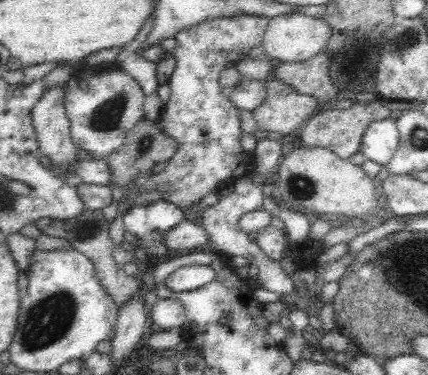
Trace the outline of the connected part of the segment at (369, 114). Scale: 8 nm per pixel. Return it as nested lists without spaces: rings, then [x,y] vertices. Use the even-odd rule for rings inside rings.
[[[356,103],[354,107],[350,109],[334,109],[334,111],[326,111],[326,113],[320,113],[312,119],[308,119],[304,125],[301,126],[300,133],[300,146],[302,148],[324,148],[335,153],[337,157],[347,160],[352,155],[358,152],[358,145],[362,141],[362,133],[364,129],[376,121],[376,119],[388,119],[394,117],[396,113],[393,113],[390,109],[382,107],[380,103]]]

